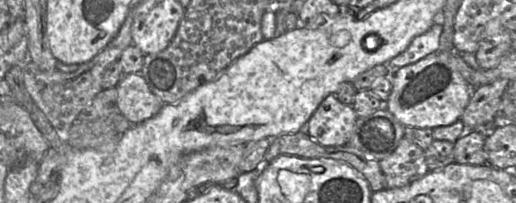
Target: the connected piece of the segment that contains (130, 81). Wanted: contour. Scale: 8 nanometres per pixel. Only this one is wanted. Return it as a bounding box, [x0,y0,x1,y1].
[117,73,164,123]

